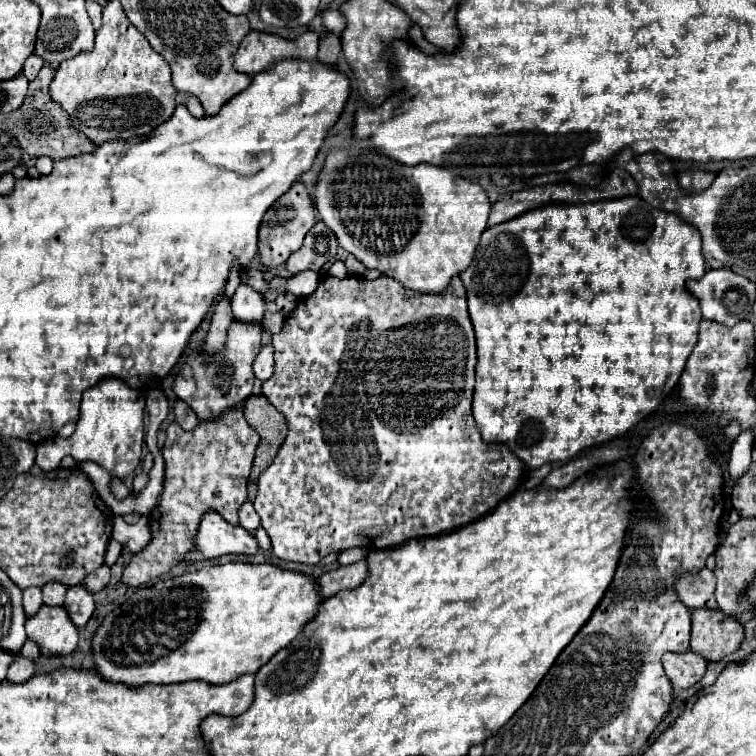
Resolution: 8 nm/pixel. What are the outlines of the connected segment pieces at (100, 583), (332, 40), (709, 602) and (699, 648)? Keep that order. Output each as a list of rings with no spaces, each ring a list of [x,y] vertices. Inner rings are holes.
[[[103,564],[97,570],[93,570],[93,574],[89,574],[85,578],[85,588],[89,592],[93,592],[93,594],[99,592],[99,590],[103,590],[107,584],[109,584],[109,566],[107,564]]]
[[[329,34],[327,38],[321,38],[321,42],[319,42],[319,56],[317,56],[319,62],[325,62],[325,64],[337,64],[339,54],[341,54],[341,42],[339,42],[339,36]]]
[[[709,568],[679,574],[675,584],[677,596],[687,608],[717,608],[715,602],[715,576]]]
[[[691,610],[691,650],[705,660],[723,660],[743,642],[743,626],[721,610]]]

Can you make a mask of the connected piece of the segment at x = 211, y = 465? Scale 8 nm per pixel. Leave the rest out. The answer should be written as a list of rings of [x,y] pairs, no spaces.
[[[231,408],[219,418],[201,422],[195,430],[187,432],[177,422],[171,422],[167,428],[167,438],[163,446],[163,458],[165,458],[165,484],[159,498],[159,504],[149,514],[149,528],[151,528],[151,540],[149,544],[133,554],[131,562],[127,564],[123,572],[123,582],[129,586],[143,586],[153,578],[159,578],[167,574],[177,562],[181,562],[183,554],[193,550],[193,530],[197,528],[195,522],[201,518],[205,510],[217,510],[227,522],[237,524],[237,510],[247,498],[247,480],[253,466],[253,454],[259,444],[259,434],[247,424],[241,410]]]

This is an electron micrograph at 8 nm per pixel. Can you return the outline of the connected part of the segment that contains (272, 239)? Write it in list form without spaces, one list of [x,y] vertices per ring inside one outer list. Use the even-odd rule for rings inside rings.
[[[295,182],[265,214],[259,230],[259,256],[263,266],[277,268],[287,262],[287,258],[303,246],[303,238],[317,222],[317,208],[311,200],[311,194],[307,192],[305,184]]]

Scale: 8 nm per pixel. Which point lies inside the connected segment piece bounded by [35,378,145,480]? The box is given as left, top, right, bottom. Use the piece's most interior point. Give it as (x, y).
(110, 431)

